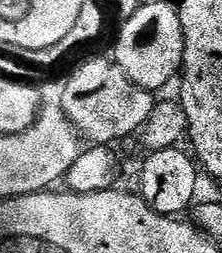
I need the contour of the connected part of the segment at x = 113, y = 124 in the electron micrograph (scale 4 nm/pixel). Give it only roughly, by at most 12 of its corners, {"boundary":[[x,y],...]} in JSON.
{"boundary":[[115,60],[88,61],[64,85],[85,142],[139,134],[157,98]]}

